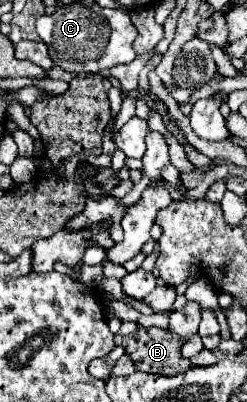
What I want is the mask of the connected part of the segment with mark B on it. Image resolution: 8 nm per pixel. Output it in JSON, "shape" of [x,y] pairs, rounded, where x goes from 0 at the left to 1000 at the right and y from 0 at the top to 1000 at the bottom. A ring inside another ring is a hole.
{"shape":[[[579,816],[522,841],[506,861],[514,886],[538,896],[563,925],[709,935],[773,915],[765,896],[733,886],[733,856],[692,836],[684,821],[652,816]]]}

